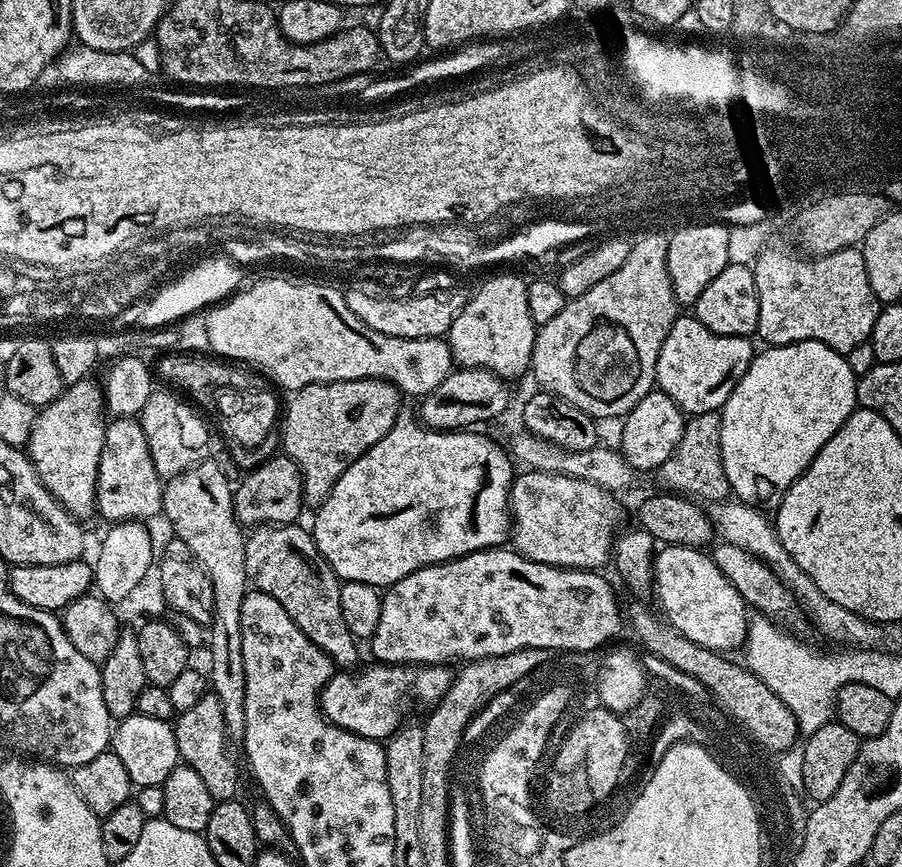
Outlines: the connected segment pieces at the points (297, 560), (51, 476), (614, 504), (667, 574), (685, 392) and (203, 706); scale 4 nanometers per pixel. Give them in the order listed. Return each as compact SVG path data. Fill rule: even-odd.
M299 523L260 526L247 533L244 549L246 550L246 574L251 587L257 592L270 594L270 598L274 598L274 602L278 602L278 606L282 606L282 610L290 614L298 630L302 630L302 634L310 638L313 649L331 660L337 669L355 669L361 663L359 662L361 645L350 634L350 630L346 630L346 622L342 619L342 598L340 597L342 581L332 567L320 557L320 551L311 531L307 527L300 527Z
M85 378L67 385L58 399L43 405L30 430L26 455L38 478L48 493L77 518L85 518L97 511L96 472L102 456L105 427L104 389L92 378Z
M523 471L513 479L509 500L513 547L528 560L554 568L574 568L580 571L603 569L602 566L609 563L615 537L623 525L624 510L617 500L613 493L585 479L554 475L552 472Z
M681 544L661 547L652 566L652 582L655 599L660 599L661 610L668 615L667 623L690 638L690 642L721 654L743 645L748 636L749 609L707 551Z
M677 315L666 342L662 342L662 350L658 350L655 387L688 416L719 412L750 366L754 355L752 342L746 336L713 334L695 315Z
M211 694L204 696L191 710L175 717L176 741L181 761L202 778L206 790L210 790L213 801L235 800L240 788L240 768L232 757L230 737L226 730L226 718L222 716L222 702Z

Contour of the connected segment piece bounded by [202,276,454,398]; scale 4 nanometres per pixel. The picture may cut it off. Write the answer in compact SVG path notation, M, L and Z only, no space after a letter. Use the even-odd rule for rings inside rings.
M268 276L249 288L241 287L223 302L209 307L206 315L208 317L204 316L202 320L203 331L208 331L206 344L208 348L213 348L211 351L217 357L253 369L261 368L274 383L281 384L287 390L304 388L307 384L374 378L389 380L405 397L423 398L454 371L452 351L448 349L447 339L394 338L390 334L378 334L378 330L370 330L370 326L366 326L366 322L362 322L362 318L358 318L350 306L346 306L343 291L339 287L331 288L328 284L295 284L280 276ZM278 300L292 300L292 320L260 320L264 318L264 312L270 312L266 306L272 306Z

